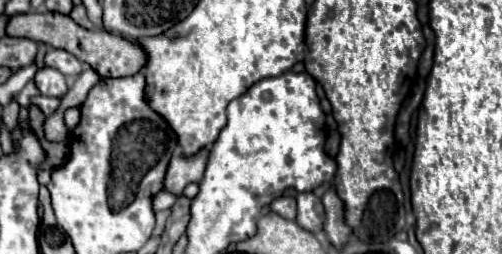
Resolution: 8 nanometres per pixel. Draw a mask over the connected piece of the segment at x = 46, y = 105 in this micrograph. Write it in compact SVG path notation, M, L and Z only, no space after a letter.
M35 96L33 102L35 106L41 108L43 114L51 114L59 106L59 98L47 98L47 96Z

